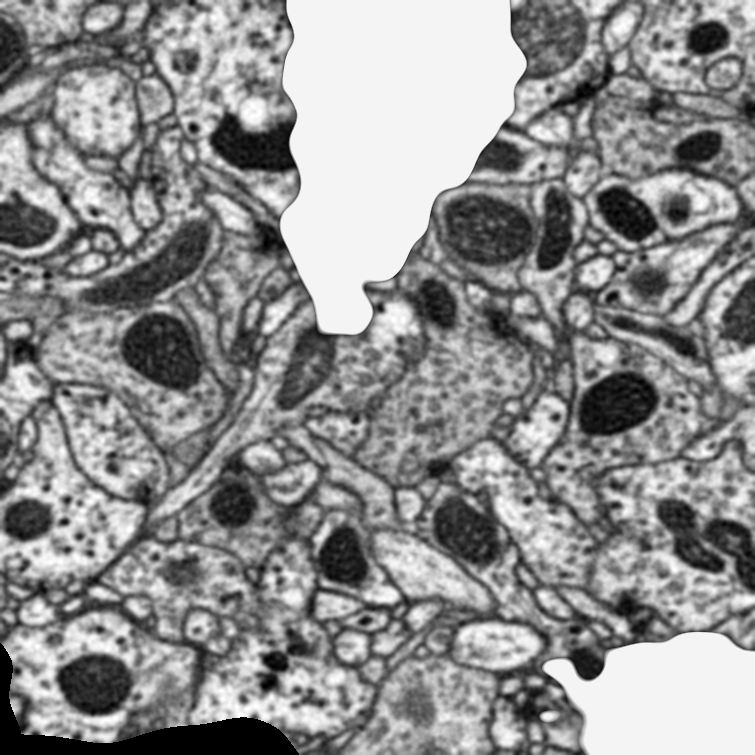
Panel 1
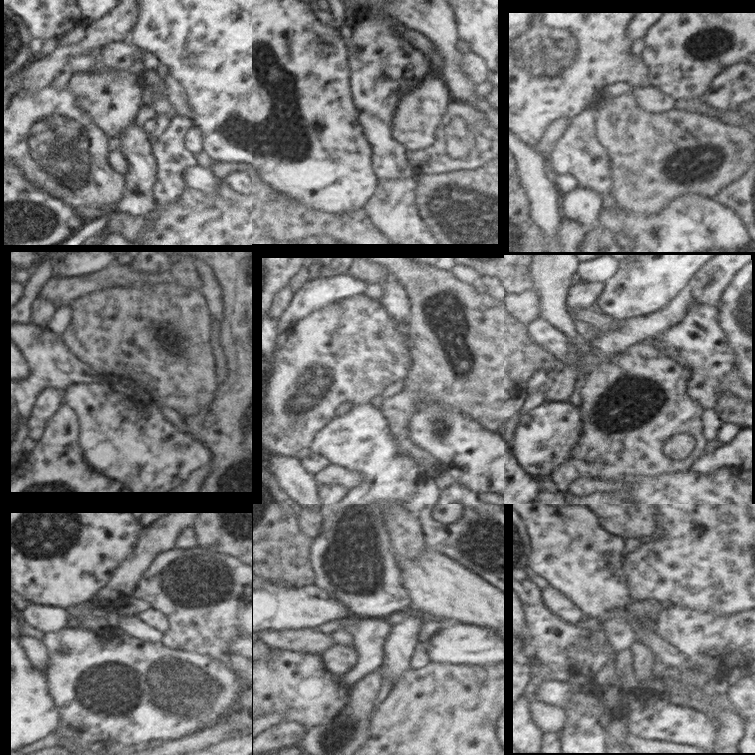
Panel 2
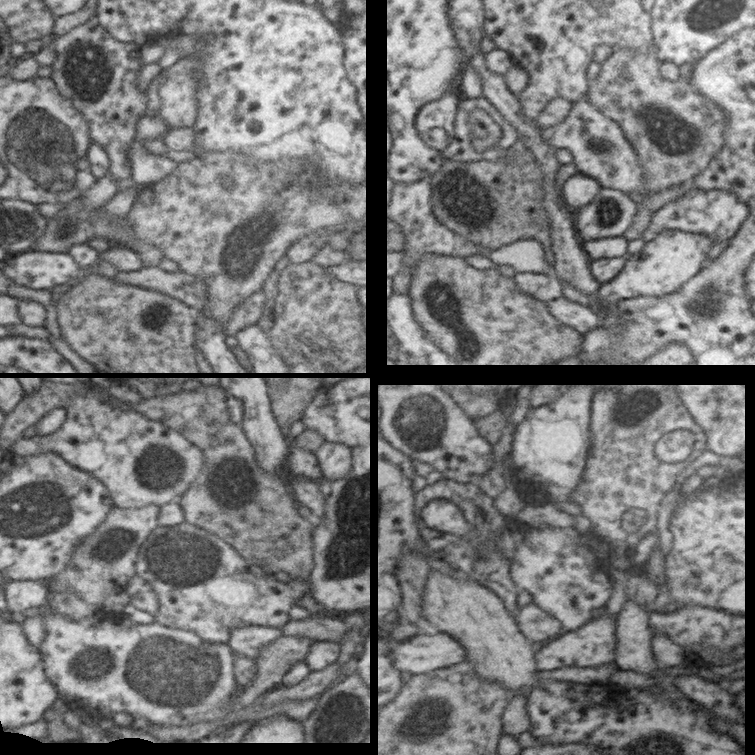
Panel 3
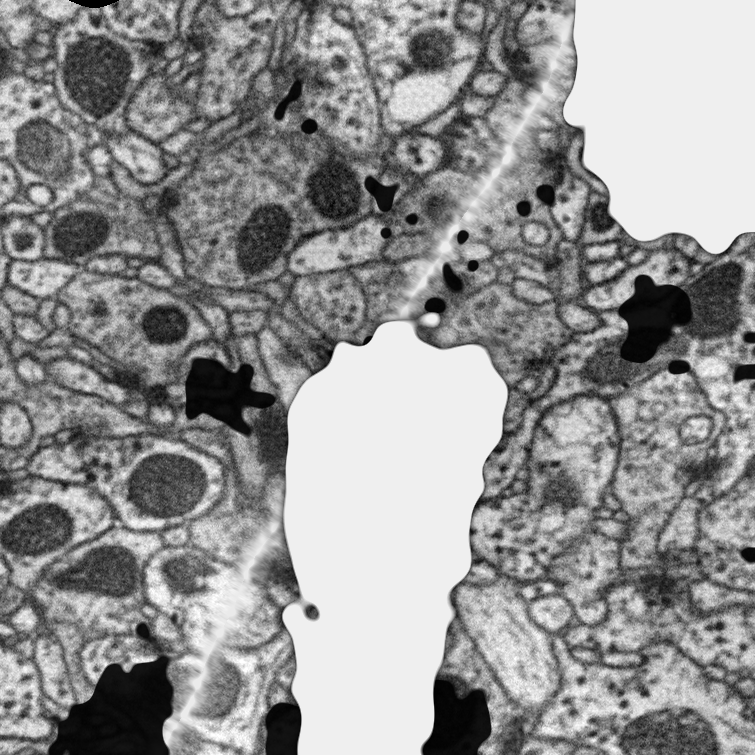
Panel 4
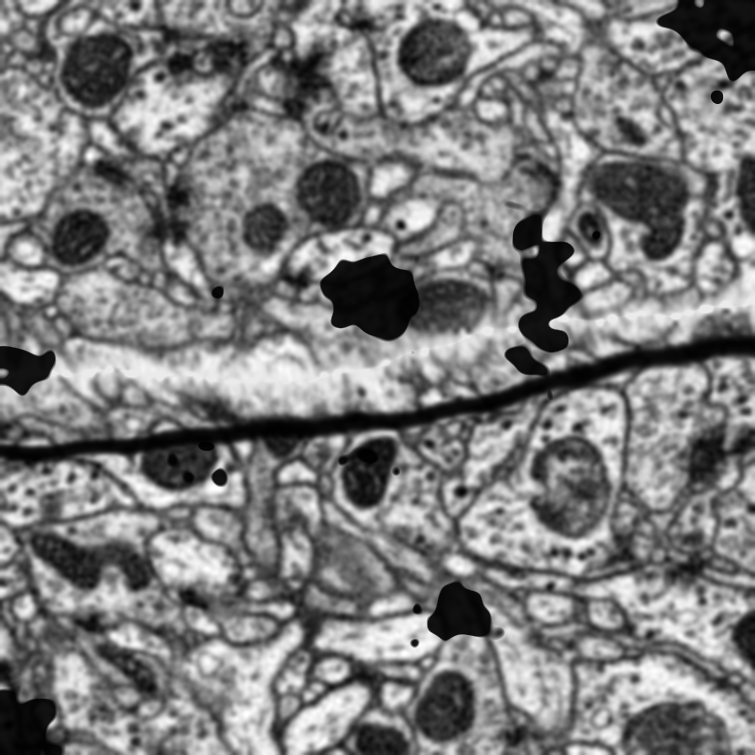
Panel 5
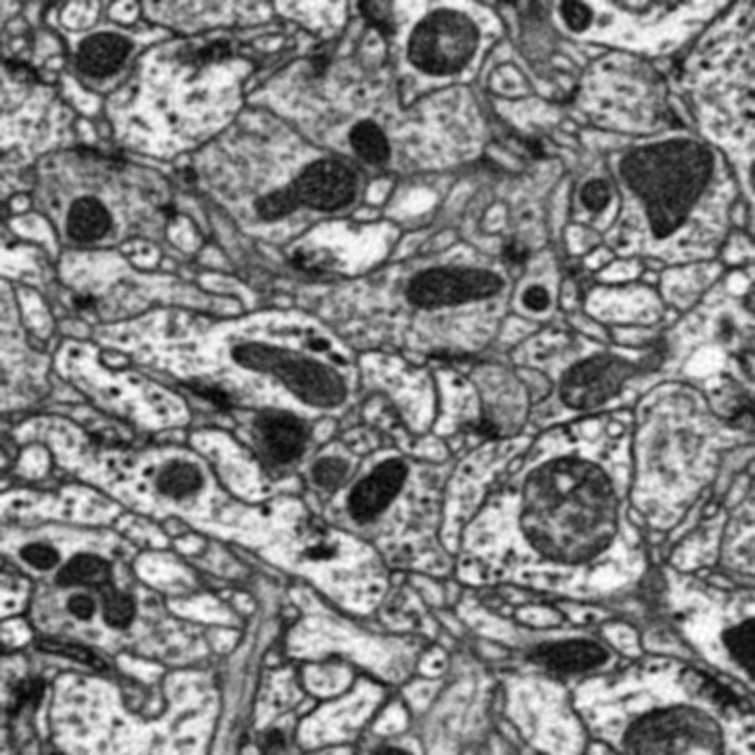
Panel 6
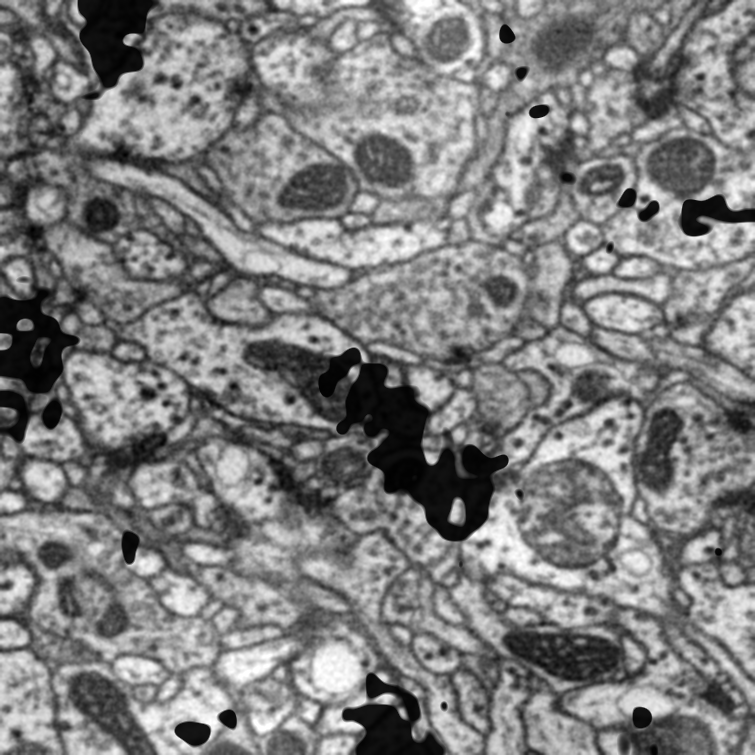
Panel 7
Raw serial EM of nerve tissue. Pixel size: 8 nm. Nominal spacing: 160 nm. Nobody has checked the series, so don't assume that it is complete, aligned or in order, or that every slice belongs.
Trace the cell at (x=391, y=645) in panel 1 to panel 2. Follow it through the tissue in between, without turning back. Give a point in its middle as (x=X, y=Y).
(x=370, y=635)

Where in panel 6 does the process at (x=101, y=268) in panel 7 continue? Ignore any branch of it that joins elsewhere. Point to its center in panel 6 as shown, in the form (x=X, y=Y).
(x=118, y=291)

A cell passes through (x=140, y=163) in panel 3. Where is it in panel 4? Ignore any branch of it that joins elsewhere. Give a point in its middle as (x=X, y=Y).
(x=145, y=160)

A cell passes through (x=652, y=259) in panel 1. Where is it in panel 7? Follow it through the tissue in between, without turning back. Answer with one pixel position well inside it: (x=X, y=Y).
(x=625, y=313)

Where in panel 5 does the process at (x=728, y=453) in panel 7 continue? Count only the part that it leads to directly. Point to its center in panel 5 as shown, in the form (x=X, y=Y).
(x=670, y=422)

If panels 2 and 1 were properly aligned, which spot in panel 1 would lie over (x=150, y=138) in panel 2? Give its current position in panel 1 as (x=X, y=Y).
(x=147, y=145)

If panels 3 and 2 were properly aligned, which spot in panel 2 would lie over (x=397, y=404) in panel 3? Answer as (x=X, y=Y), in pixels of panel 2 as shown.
(x=417, y=403)

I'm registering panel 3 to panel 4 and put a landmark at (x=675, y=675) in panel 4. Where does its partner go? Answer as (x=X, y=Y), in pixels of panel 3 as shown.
(x=662, y=687)

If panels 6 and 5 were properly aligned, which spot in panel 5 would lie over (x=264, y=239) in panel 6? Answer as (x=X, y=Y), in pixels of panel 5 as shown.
(x=258, y=251)

